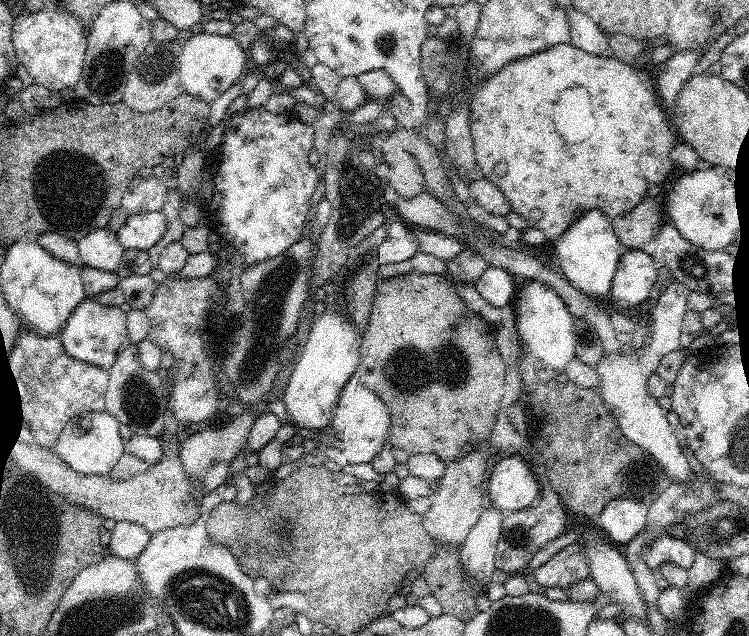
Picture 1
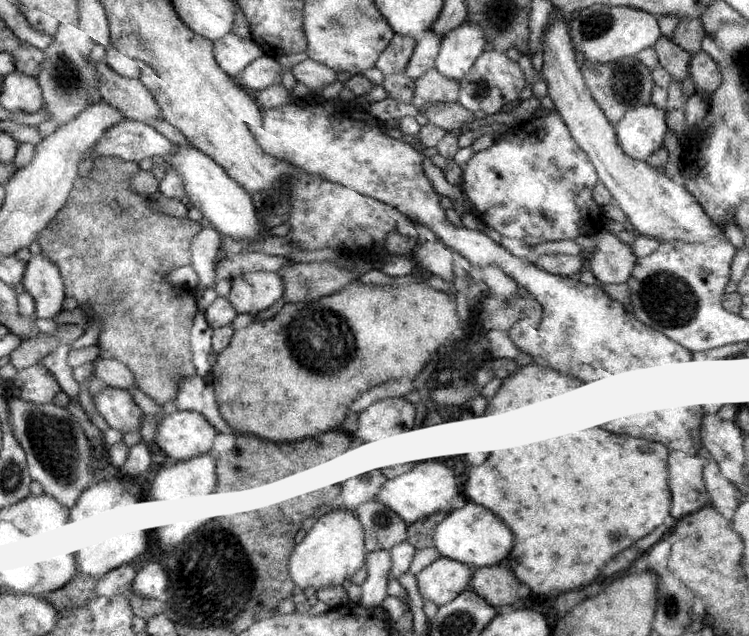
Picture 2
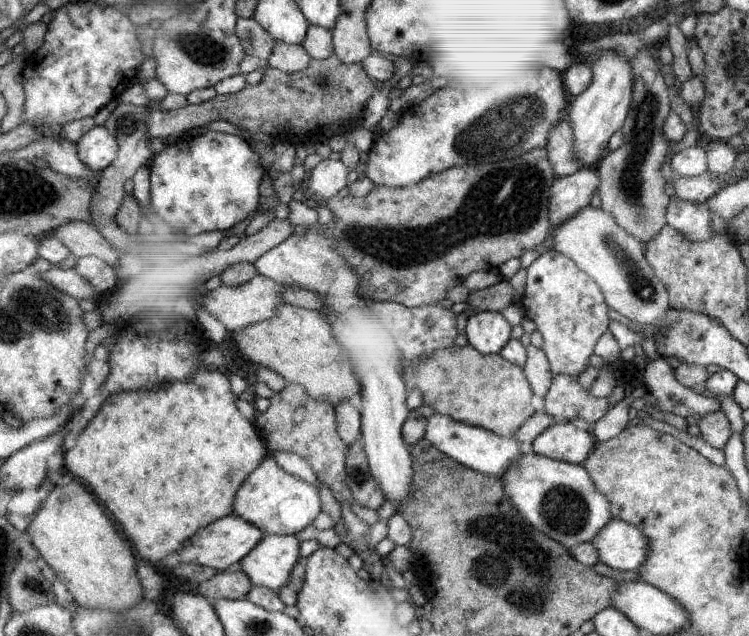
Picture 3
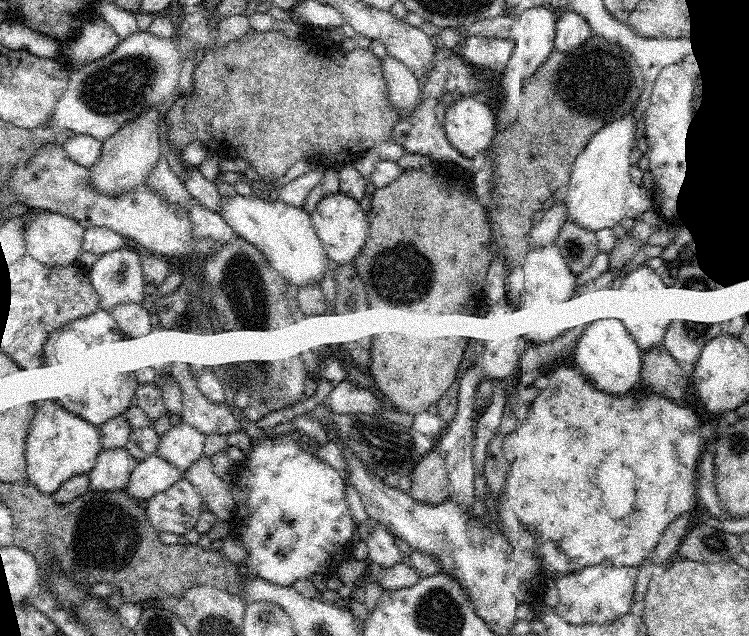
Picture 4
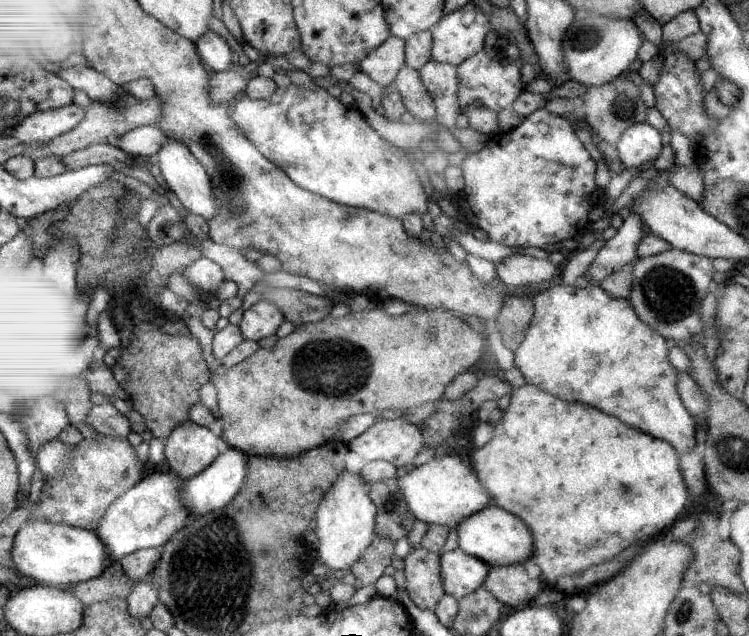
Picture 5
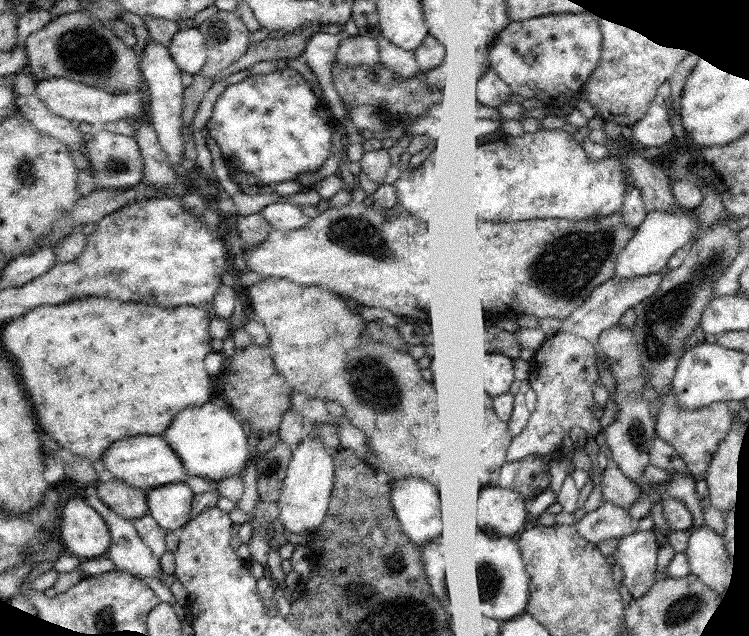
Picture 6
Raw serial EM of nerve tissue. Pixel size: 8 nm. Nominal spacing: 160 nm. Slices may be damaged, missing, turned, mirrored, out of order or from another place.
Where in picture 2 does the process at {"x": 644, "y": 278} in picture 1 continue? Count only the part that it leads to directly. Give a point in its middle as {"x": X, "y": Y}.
{"x": 444, "y": 578}

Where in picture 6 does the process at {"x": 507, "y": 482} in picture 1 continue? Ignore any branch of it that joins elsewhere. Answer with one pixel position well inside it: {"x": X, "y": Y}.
{"x": 503, "y": 511}

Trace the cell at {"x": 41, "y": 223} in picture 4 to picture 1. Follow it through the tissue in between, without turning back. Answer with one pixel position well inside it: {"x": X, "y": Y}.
{"x": 91, "y": 443}

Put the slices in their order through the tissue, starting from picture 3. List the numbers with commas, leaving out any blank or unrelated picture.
3, 6, 5, 2, 4, 1

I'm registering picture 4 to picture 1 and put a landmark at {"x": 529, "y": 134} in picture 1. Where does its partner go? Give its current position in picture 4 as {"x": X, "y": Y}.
{"x": 573, "y": 475}

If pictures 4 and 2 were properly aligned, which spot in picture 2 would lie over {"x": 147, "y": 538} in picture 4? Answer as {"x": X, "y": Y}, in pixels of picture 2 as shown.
{"x": 509, "y": 48}

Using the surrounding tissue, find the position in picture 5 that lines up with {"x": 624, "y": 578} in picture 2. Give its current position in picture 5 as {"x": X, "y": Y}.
{"x": 632, "y": 580}

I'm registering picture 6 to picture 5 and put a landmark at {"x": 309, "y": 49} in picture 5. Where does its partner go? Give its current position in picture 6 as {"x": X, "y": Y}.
{"x": 558, "y": 101}

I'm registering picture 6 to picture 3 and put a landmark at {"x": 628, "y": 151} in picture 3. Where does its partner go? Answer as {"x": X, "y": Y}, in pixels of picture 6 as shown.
{"x": 687, "y": 273}

